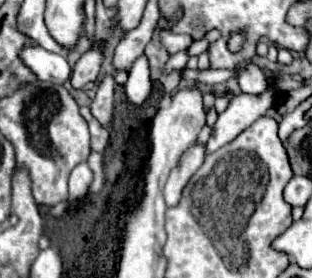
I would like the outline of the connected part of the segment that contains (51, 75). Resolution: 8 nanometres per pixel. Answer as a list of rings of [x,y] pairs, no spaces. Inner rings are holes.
[[[24,45],[20,51],[20,59],[40,81],[62,85],[70,79],[72,69],[66,57],[58,53],[50,53],[40,45]]]

